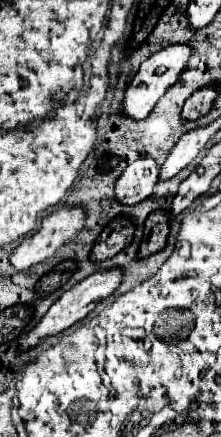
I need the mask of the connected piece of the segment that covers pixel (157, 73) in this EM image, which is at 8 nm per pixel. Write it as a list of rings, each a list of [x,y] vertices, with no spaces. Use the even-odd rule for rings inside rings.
[[[170,44],[166,48],[162,48],[160,52],[152,54],[136,72],[136,76],[132,78],[130,86],[126,88],[126,98],[124,98],[124,110],[130,118],[142,120],[150,114],[150,110],[154,108],[154,104],[166,93],[170,86],[174,86],[174,82],[178,82],[178,76],[182,76],[182,72],[186,72],[190,58],[192,58],[194,46],[190,44]]]

